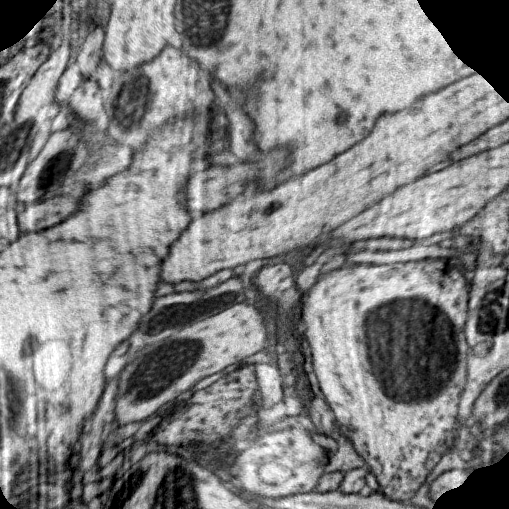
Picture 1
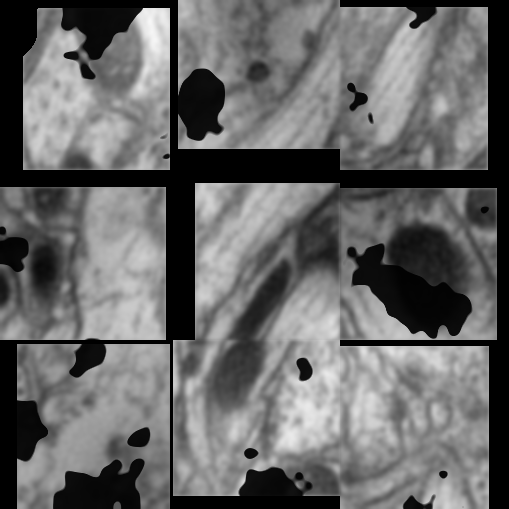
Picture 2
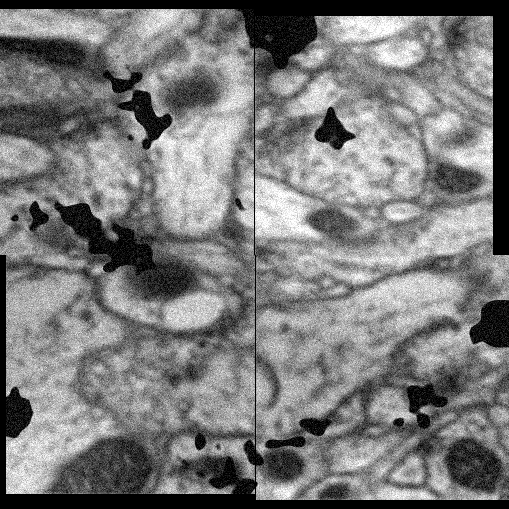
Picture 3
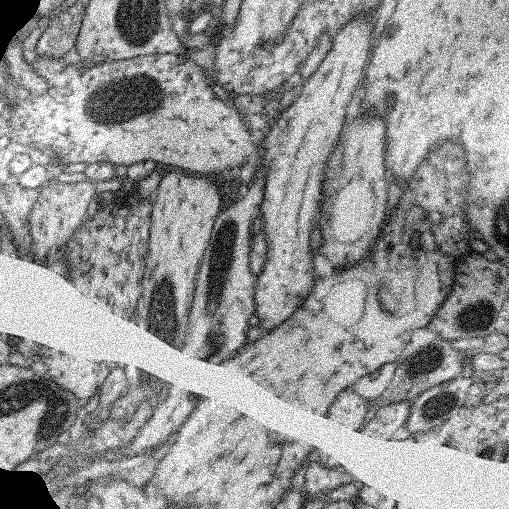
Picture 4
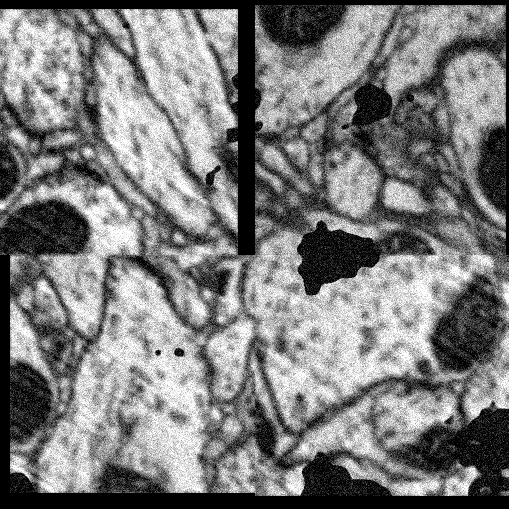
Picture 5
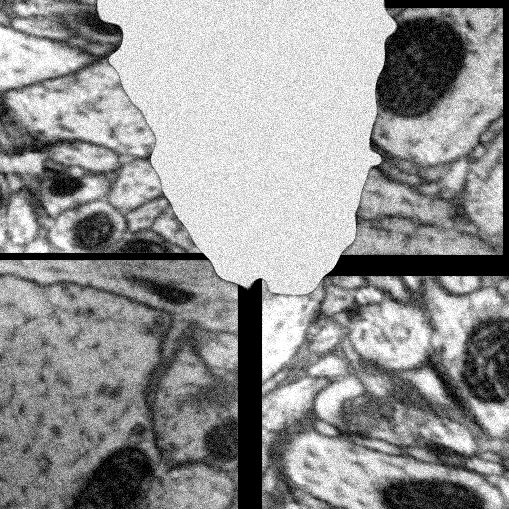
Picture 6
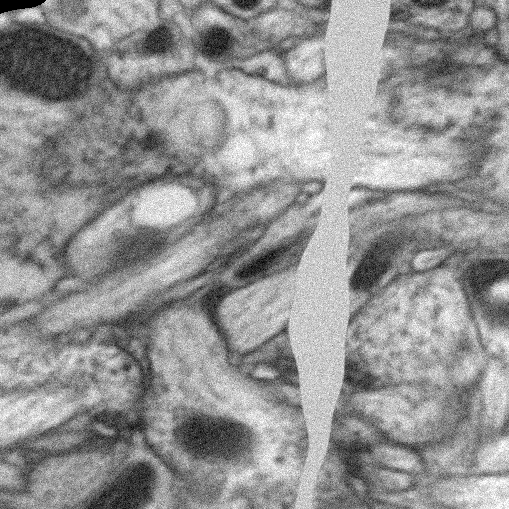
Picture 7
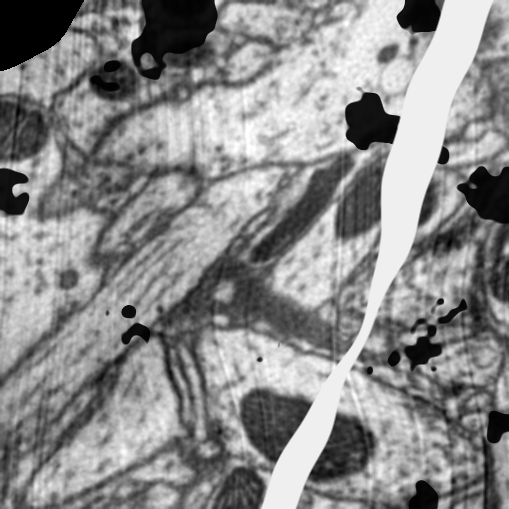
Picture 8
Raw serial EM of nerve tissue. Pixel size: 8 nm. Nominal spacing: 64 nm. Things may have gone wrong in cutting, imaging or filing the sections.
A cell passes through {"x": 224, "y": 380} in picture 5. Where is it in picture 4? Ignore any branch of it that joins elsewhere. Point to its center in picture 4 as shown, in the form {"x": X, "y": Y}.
{"x": 378, "y": 432}

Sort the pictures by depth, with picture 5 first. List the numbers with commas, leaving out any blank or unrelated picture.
5, 6, 1, 8, 2, 4, 7, 3

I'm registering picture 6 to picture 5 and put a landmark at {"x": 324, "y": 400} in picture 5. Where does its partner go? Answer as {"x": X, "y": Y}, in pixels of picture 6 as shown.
{"x": 157, "y": 347}

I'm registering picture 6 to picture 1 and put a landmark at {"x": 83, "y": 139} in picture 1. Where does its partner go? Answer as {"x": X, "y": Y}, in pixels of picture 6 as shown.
{"x": 29, "y": 198}

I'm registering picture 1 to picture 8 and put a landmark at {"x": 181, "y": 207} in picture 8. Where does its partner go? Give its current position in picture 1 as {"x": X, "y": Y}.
{"x": 232, "y": 204}

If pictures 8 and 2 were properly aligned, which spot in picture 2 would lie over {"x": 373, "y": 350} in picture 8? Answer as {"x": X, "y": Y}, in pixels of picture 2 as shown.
{"x": 343, "y": 360}

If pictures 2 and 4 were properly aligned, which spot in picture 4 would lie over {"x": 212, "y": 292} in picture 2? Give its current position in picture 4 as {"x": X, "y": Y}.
{"x": 268, "y": 305}

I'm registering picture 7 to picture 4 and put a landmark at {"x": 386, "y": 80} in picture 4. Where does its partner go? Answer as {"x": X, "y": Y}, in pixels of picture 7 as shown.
{"x": 46, "y": 270}

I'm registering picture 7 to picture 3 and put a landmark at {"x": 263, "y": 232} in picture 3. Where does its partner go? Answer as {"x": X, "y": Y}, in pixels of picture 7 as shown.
{"x": 256, "y": 287}

